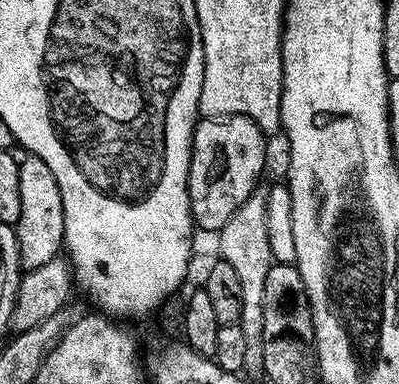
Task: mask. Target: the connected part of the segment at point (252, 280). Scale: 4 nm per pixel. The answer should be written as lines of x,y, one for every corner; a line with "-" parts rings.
256,191
228,219
228,223
217,234
218,249
221,260
232,263
236,276
240,278
240,291
244,295
242,320
240,322
244,335
248,339
251,354
258,355
262,351
262,332
264,331
264,282
268,279
270,266
275,264
274,256
268,241
268,211
266,210
267,194

